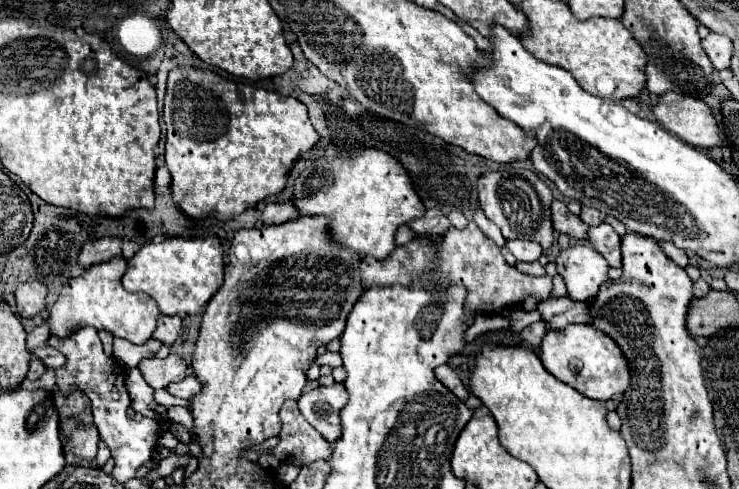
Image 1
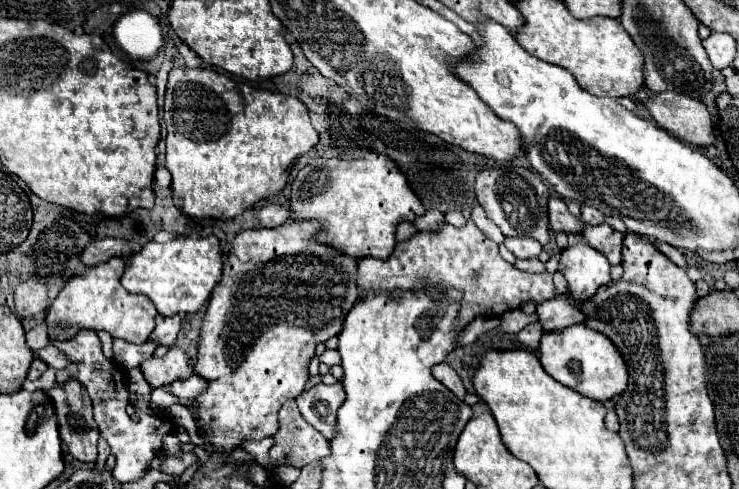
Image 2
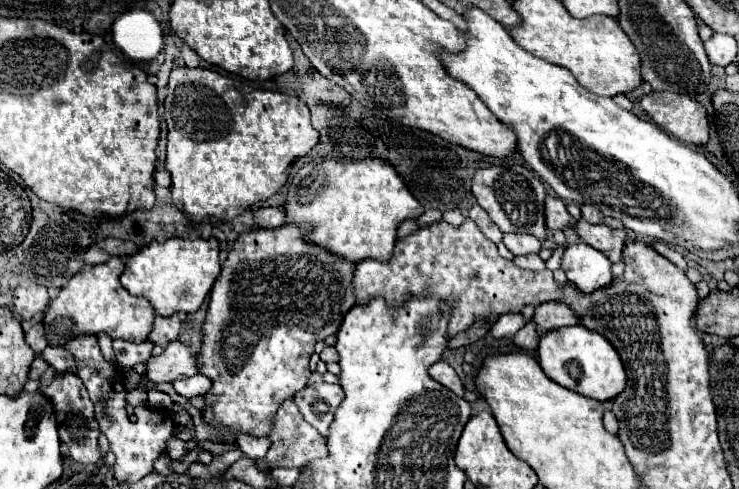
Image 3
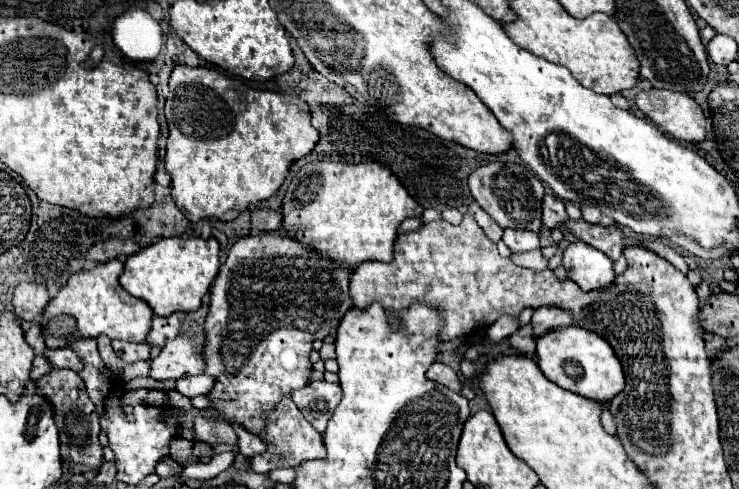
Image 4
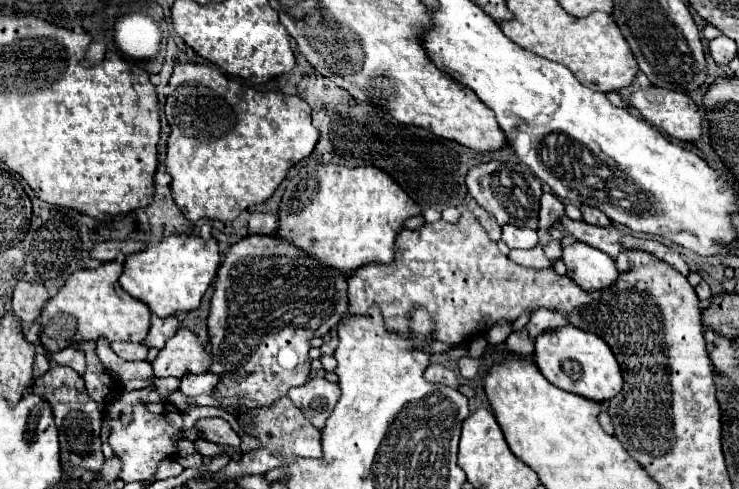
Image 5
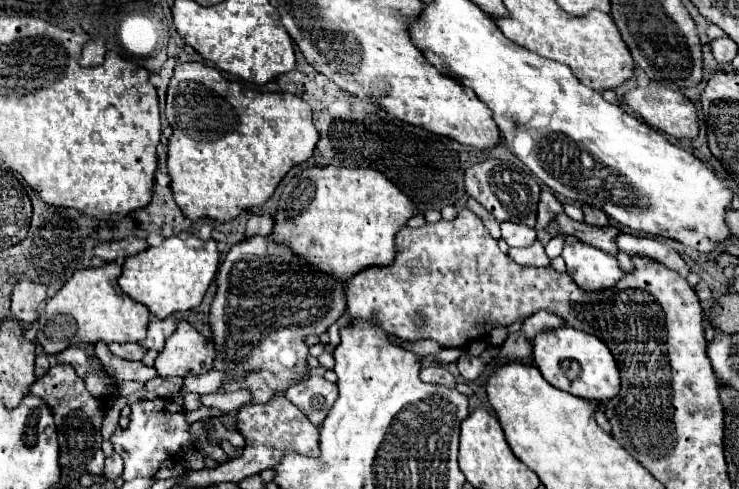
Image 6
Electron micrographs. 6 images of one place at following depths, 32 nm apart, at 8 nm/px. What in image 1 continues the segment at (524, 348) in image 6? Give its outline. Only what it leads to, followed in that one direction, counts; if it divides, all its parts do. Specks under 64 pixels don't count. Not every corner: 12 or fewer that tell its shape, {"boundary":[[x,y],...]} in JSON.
{"boundary":[[542,320],[520,332],[524,346],[538,348],[546,334]]}

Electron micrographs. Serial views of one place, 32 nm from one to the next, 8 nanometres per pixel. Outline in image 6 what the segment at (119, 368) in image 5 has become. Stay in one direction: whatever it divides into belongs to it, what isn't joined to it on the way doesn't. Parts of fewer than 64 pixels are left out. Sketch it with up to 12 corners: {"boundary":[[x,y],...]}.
{"boundary":[[96,344],[96,356],[118,382],[146,384],[158,378],[154,368],[112,356],[106,344]]}

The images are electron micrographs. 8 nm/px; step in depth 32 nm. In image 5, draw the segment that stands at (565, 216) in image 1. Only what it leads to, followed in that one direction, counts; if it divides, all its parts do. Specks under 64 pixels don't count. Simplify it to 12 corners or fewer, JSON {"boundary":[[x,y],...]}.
{"boundary":[[552,192],[540,198],[542,230],[550,228],[562,214],[564,204]]}

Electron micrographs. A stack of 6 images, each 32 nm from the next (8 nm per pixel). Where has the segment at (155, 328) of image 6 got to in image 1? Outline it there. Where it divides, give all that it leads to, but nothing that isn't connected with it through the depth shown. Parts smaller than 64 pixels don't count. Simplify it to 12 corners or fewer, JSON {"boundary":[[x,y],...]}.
{"boundary":[[160,316],[152,334],[172,346],[180,332],[180,316]]}

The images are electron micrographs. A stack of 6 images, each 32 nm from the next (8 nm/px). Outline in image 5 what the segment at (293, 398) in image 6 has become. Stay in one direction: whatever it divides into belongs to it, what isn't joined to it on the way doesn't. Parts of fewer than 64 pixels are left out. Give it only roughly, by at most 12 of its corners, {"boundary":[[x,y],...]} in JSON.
{"boundary":[[314,376],[288,398],[316,428],[324,428],[338,384]]}

